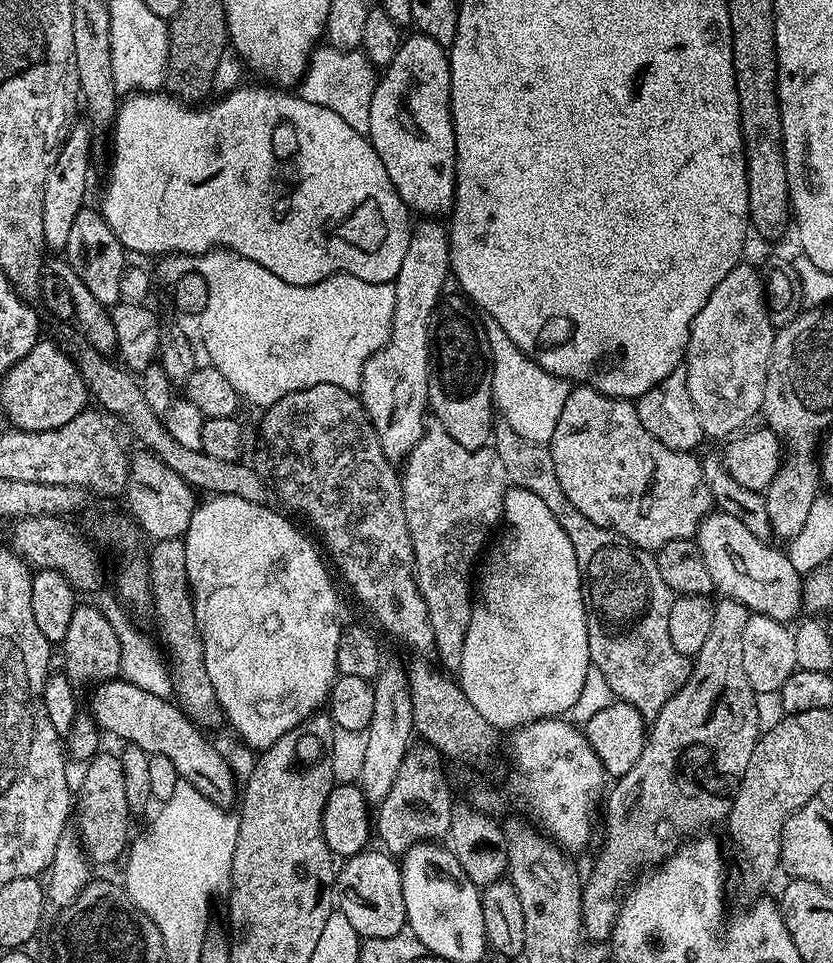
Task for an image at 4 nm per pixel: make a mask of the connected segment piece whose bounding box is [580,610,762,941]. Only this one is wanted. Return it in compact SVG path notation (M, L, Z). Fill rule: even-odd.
M713 611L710 635L706 637L706 642L702 642L702 650L698 650L691 661L692 673L689 676L687 673L686 679L675 689L660 713L651 717L638 762L634 762L634 766L630 766L630 770L613 783L616 784L613 788L611 785L607 789L602 804L604 845L592 864L588 880L586 876L583 881L580 893L583 931L587 935L589 932L596 940L607 941L611 937L612 927L620 914L622 897L639 872L646 871L651 864L660 866L675 857L678 849L687 841L684 840L687 836L719 820L721 823L732 809L732 796L729 794L735 793L736 787L740 785L742 774L746 774L746 766L750 762L750 754L754 754L754 746L762 735L760 708L756 705L758 694L752 689L752 683L746 678L746 670L742 666L742 642L744 631L750 627L750 616L747 611L735 611Z

